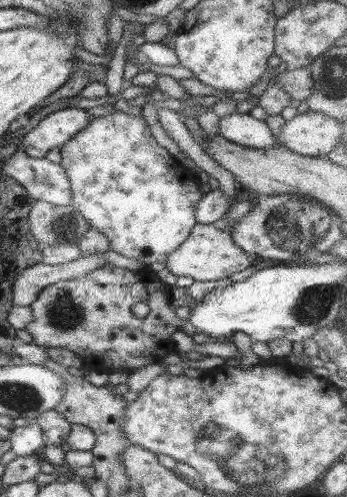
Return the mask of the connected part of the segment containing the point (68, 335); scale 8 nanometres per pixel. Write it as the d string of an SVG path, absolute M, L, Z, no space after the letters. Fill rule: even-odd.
M107 263L84 276L44 288L30 306L33 319L25 330L38 346L72 350L92 371L136 370L156 364L162 343L185 323L174 314L172 301L170 288L160 279ZM138 302L150 307L144 318L132 313L132 306Z

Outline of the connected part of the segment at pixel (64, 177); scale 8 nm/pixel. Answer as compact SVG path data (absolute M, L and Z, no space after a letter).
M22 147L2 164L11 176L28 192L34 201L45 201L55 206L72 204L71 182L61 163L28 156Z

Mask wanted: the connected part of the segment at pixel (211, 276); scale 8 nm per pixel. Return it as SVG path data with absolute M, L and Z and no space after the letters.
M196 224L190 237L166 259L166 268L176 277L188 276L196 281L210 282L228 278L254 264L258 264L256 259L234 244L230 232L220 229L216 224Z

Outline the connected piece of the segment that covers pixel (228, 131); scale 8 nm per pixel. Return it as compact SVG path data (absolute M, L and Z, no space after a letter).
M232 113L222 117L219 122L219 134L226 140L262 150L276 144L276 139L266 121L256 119L249 113Z

